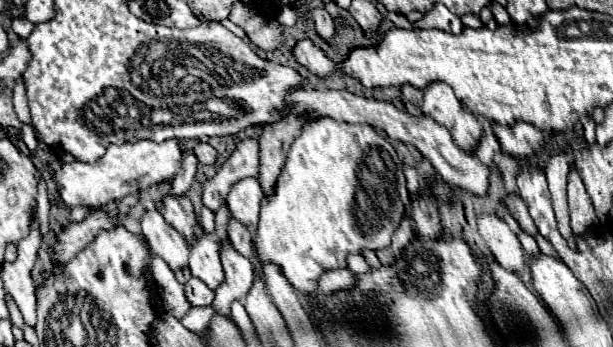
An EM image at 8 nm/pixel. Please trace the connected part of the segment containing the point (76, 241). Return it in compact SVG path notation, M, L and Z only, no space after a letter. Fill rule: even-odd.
M91 209L89 215L81 223L71 223L57 237L57 245L53 247L53 261L69 261L73 259L87 243L91 243L99 229L115 229L115 225L125 225L127 213L119 211L109 215L103 209Z

